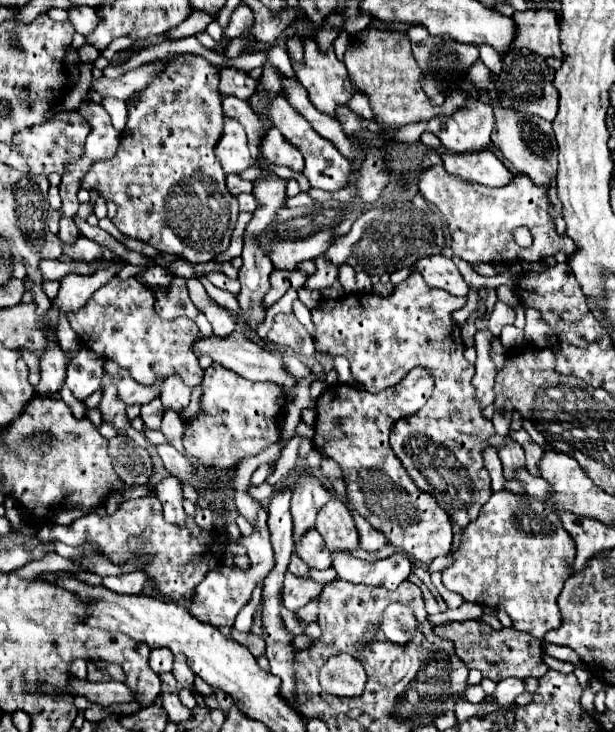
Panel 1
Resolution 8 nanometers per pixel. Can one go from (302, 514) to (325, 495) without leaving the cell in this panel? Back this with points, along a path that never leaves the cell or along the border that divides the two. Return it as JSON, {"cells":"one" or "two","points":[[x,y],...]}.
{"cells":"one","points":[[306,498],[310,486]]}

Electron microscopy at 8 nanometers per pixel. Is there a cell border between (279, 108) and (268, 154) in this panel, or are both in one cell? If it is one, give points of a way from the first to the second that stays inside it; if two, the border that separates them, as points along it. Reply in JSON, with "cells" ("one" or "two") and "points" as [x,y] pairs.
{"cells":"two","points":[[273,127],[278,128],[281,134],[283,134],[284,139],[303,155],[303,173]]}

